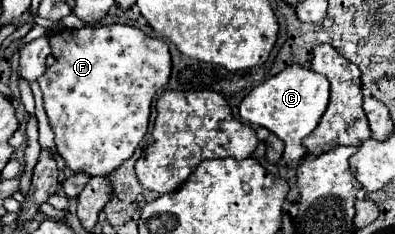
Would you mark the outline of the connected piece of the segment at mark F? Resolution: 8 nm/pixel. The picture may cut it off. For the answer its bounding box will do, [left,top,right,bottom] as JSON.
[41,25,171,175]

